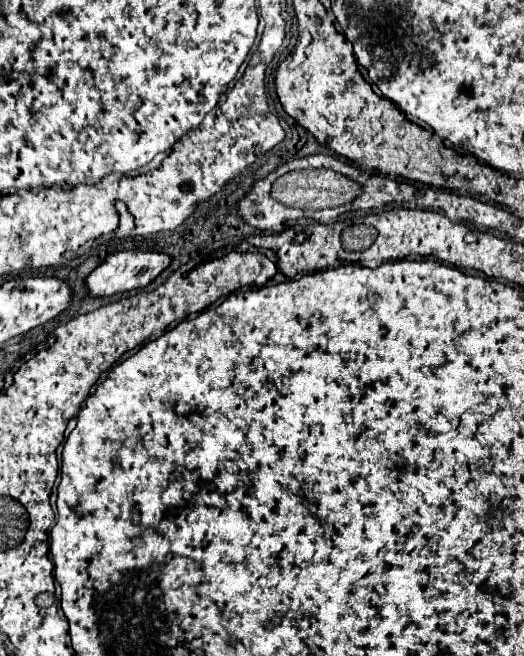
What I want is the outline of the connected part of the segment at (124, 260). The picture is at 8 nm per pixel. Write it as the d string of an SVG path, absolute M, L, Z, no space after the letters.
M120 251L110 255L102 265L98 265L88 277L86 277L86 289L92 297L112 297L118 293L126 293L132 289L146 287L156 275L162 273L162 269L170 263L170 257L164 253L152 253L152 251Z

